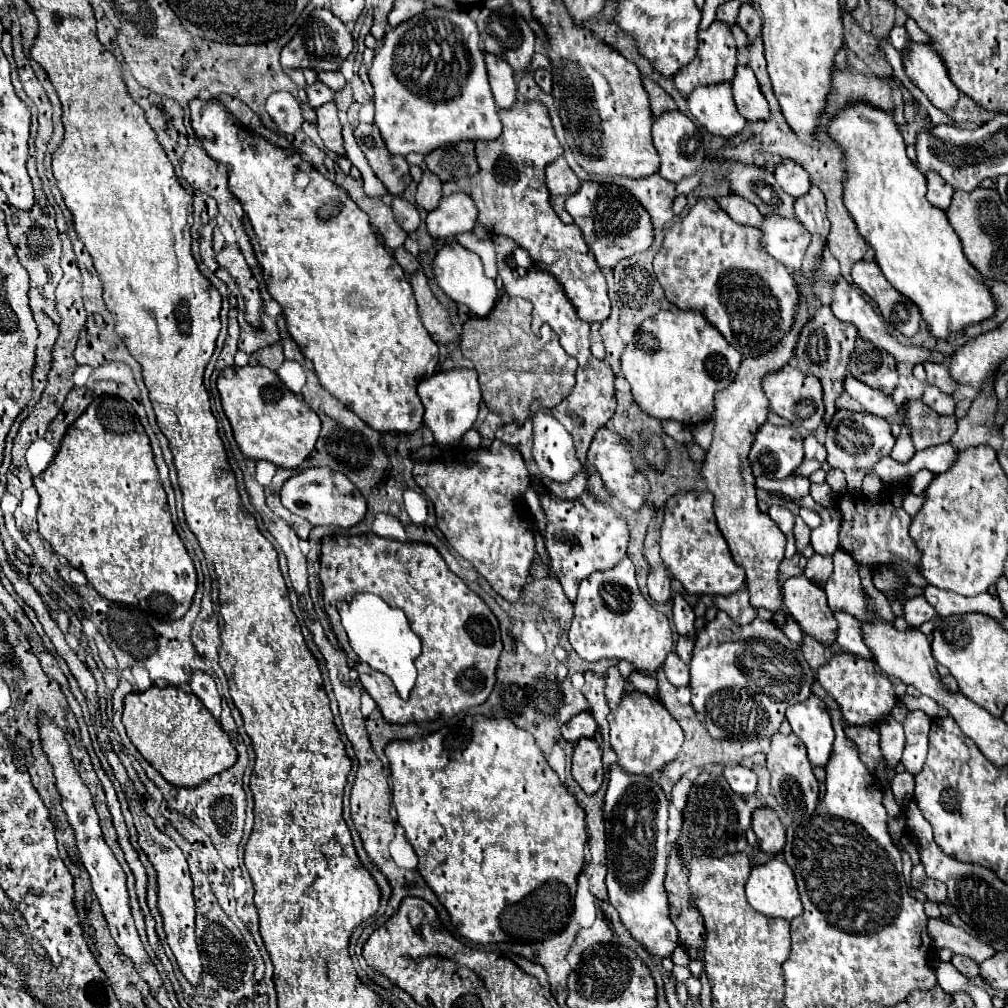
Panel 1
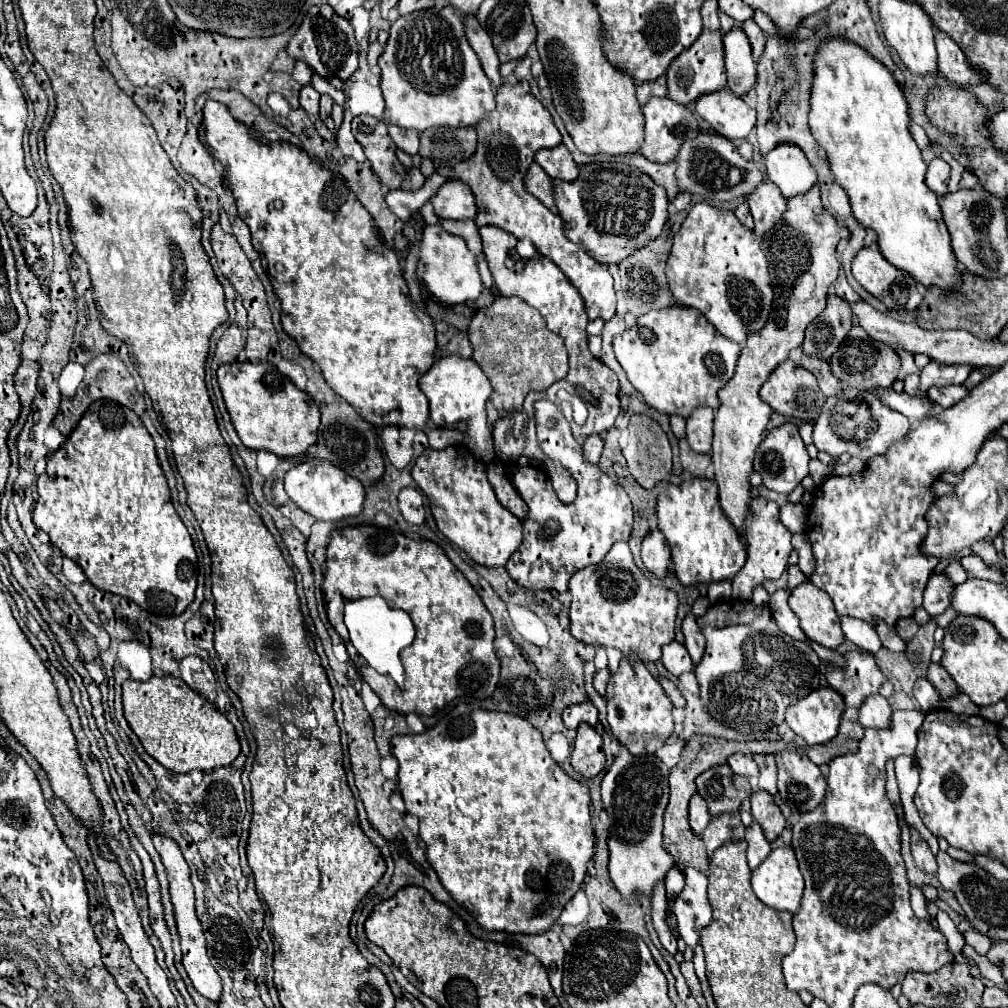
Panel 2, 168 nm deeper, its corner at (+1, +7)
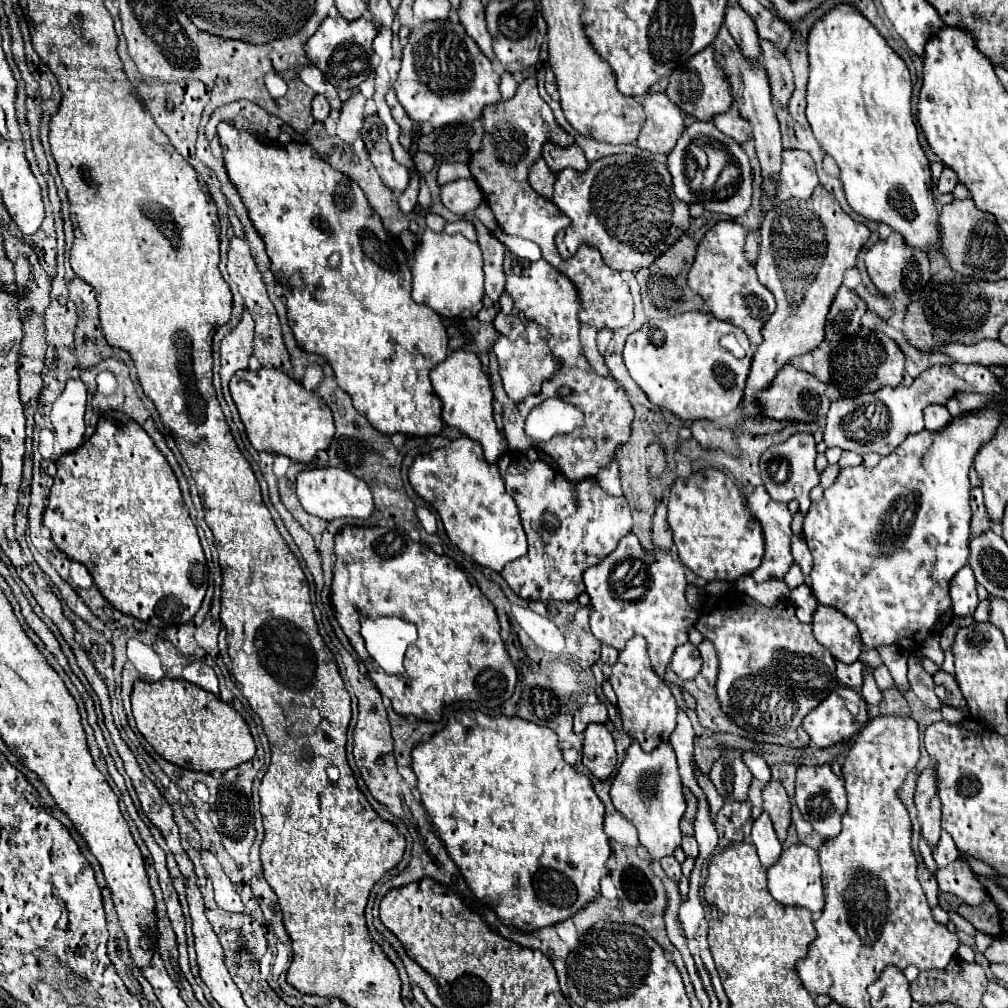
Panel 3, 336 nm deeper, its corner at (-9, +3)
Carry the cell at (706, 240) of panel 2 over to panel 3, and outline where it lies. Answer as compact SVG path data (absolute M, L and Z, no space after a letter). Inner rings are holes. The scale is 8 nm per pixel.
M718 221L696 247L694 263L688 271L688 287L696 295L702 295L704 305L714 317L740 327L748 335L750 345L756 349L762 343L760 329L774 313L776 303L774 295L756 279L754 263L744 255L744 239L746 229L736 221Z

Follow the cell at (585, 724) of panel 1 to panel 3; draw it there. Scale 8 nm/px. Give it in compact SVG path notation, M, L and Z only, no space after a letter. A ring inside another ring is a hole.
M596 703L596 705L584 705L576 711L574 715L574 733L584 733L588 723L606 723L608 721L608 713L604 703Z

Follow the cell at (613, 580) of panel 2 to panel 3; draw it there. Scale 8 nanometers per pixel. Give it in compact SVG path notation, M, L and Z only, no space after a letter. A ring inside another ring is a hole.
M634 533L626 535L602 563L586 569L586 593L590 597L590 627L592 635L604 645L624 649L626 641L642 635L648 641L648 653L658 677L670 663L674 649L688 641L688 627L700 617L686 601L684 565L670 553L648 553L640 547Z

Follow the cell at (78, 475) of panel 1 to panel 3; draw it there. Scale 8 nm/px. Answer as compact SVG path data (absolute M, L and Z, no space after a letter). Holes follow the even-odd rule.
M104 413L94 435L76 451L58 459L58 473L44 511L44 525L50 529L52 541L58 549L70 559L82 563L94 577L94 585L100 589L104 599L126 615L134 615L136 619L156 627L182 625L196 615L206 595L208 573L196 525L188 515L178 479L164 455L150 435L126 413Z

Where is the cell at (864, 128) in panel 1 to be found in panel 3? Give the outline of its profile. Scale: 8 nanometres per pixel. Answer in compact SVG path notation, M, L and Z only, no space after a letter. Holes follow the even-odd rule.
M838 5L826 13L808 35L810 83L808 83L808 123L822 145L838 163L850 207L866 219L890 225L904 237L910 249L940 251L938 211L934 205L934 187L930 161L918 141L918 129L912 119L912 81L906 63L886 45L880 33L850 5Z

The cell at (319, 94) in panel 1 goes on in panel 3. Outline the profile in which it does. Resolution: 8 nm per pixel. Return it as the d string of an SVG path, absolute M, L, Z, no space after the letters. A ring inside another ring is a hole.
M316 95L314 101L312 101L312 115L314 115L314 119L316 121L324 121L328 117L328 113L330 113L330 105L328 105L326 97L324 95Z

